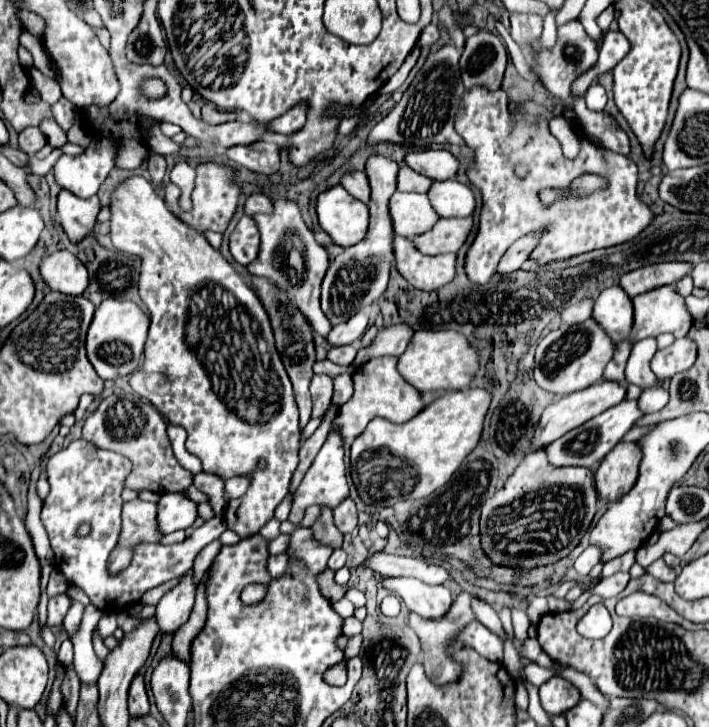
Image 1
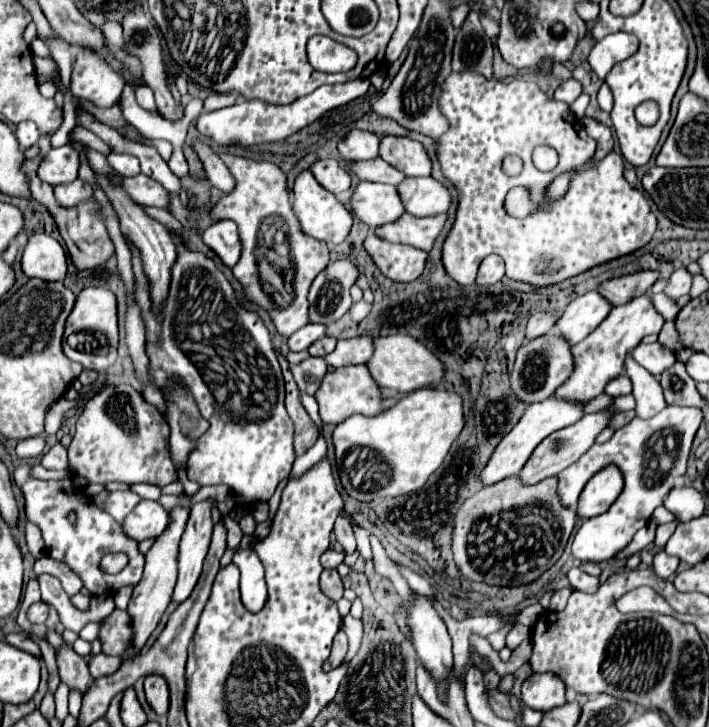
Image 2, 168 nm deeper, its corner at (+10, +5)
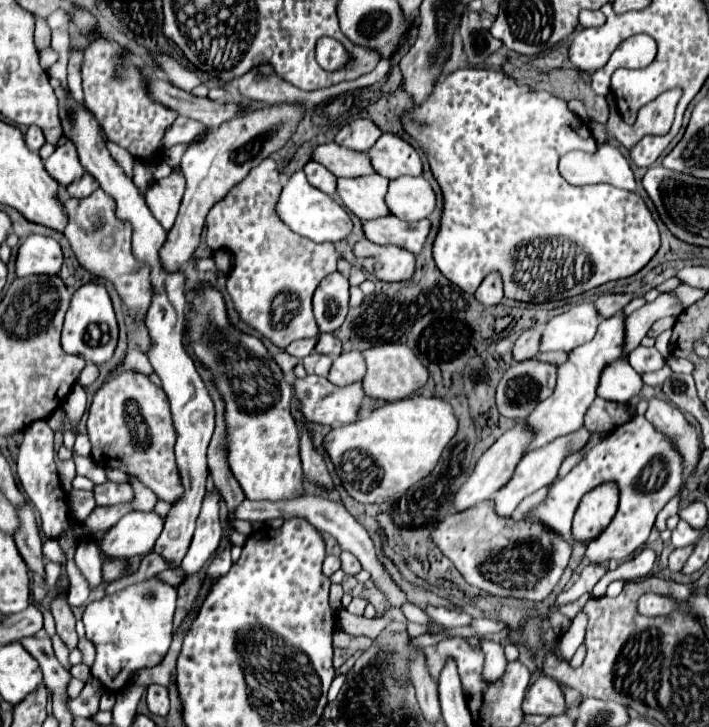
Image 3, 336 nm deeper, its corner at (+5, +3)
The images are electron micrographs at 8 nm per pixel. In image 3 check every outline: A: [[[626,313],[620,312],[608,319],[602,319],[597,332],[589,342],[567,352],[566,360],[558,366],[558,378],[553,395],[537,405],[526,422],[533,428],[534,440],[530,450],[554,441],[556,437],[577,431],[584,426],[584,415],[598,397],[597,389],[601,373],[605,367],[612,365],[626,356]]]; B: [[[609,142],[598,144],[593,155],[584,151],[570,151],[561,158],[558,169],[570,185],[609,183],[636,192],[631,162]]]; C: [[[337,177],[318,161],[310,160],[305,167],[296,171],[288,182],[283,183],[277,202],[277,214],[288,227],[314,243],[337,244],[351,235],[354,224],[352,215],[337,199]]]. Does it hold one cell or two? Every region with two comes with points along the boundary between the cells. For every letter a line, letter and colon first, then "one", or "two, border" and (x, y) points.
A: one
B: one
C: two, border (302, 169), (306, 179), (311, 184), (322, 192), (336, 197)

